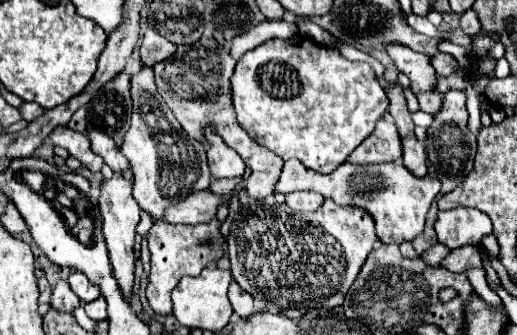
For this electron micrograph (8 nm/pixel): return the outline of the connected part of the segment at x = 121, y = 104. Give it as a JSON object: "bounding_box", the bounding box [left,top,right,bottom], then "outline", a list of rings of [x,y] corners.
{"bounding_box":[86,73,132,173],"outline":[[[120,73],[120,77],[106,83],[106,87],[100,89],[100,93],[96,93],[94,99],[86,105],[86,109],[88,109],[88,139],[92,143],[92,151],[96,151],[96,155],[100,155],[114,173],[126,173],[130,169],[130,163],[120,153],[120,141],[128,131],[128,115],[132,115],[130,75]]]}

